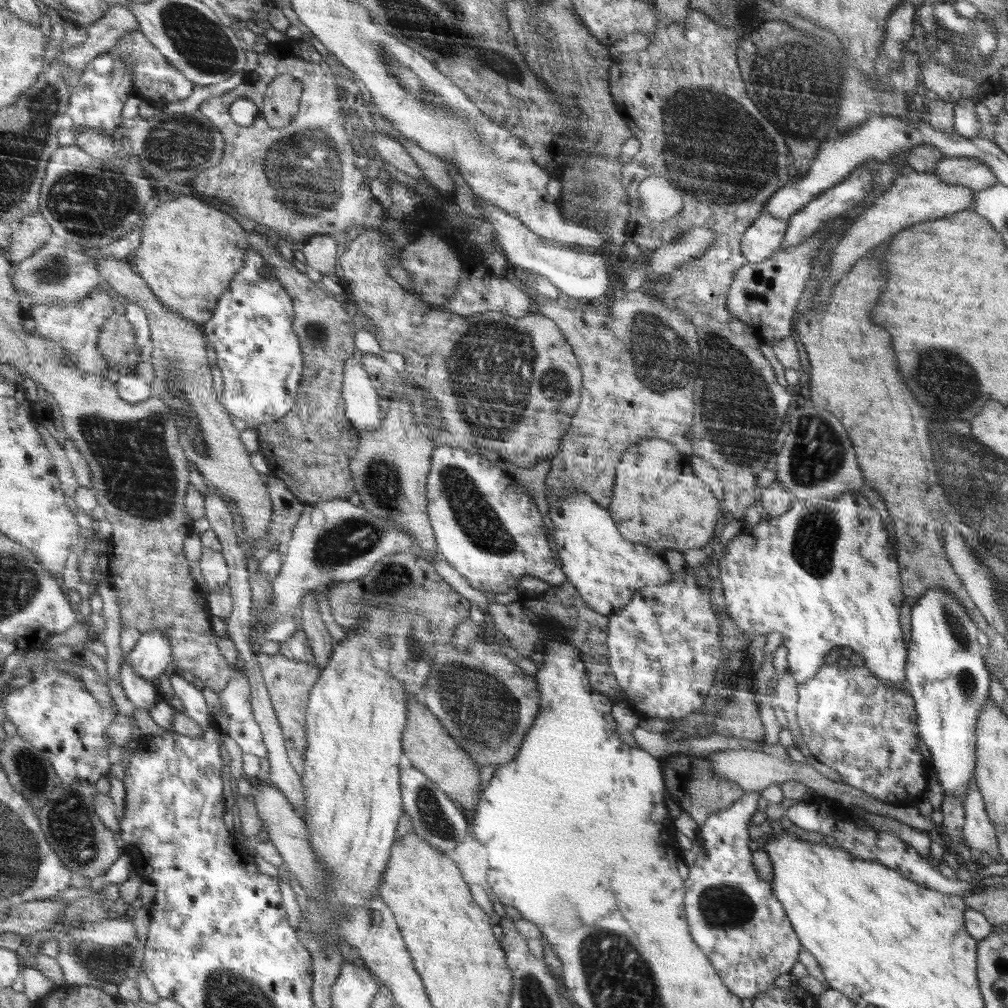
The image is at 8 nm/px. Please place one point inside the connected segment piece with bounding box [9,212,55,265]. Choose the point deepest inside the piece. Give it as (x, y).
(34, 232)

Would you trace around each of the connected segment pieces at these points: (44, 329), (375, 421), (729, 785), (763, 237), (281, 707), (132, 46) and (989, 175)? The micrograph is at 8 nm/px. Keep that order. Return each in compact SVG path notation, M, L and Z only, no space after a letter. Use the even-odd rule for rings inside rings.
M101 288L94 290L90 296L68 308L52 304L28 305L27 308L28 315L31 315L38 324L38 336L62 344L78 368L104 376L110 367L104 354L98 350L98 340L100 340L100 332L108 323L108 319L114 317L117 312L119 311L114 308L114 298Z
M350 358L345 364L346 417L353 421L358 431L379 431L383 426L379 394L371 385L361 360Z
M667 754L660 758L664 768L666 768L666 788L670 788L672 800L688 812L688 816L696 822L699 828L702 828L711 815L715 812L725 811L733 806L745 795L744 790L738 784L723 779L718 779L716 774L712 773L710 767L710 754L692 755L674 755Z
M762 211L741 239L741 251L750 263L762 262L776 253L788 231L789 221Z
M257 652L256 660L262 673L264 686L271 698L272 708L277 713L277 719L280 721L282 732L284 732L286 748L302 754L307 747L305 712L309 692L318 680L320 670L312 663L287 658L280 652L274 655Z
M141 28L129 32L119 45L108 53L112 54L116 62L124 61L135 70L135 94L143 102L149 102L152 106L165 110L166 106L172 102L180 102L180 100L190 98L194 88L197 88L196 83L186 77L182 69L176 68L170 62L169 57L162 54L162 51L145 35Z
M964 156L944 157L928 173L939 176L946 184L965 185L976 192L998 183L988 164Z

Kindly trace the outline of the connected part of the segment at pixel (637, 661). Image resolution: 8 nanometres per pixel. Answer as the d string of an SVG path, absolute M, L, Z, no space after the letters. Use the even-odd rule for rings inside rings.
M690 570L674 574L669 583L642 587L625 607L609 616L609 664L613 675L621 685L624 700L639 720L661 718L663 720L688 719L701 709L708 690L715 684L716 668L723 660L721 630L718 630L716 614L710 606L708 592L696 586Z

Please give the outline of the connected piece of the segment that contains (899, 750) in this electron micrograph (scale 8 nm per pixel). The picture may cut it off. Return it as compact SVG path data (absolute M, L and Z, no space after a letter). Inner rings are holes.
M838 663L822 665L812 679L797 685L797 723L801 739L808 746L810 754L826 766L834 769L844 783L865 792L882 802L906 802L906 806L918 806L916 798L926 790L926 772L920 768L922 754L916 752L918 740L918 716L915 700L909 693L907 684L891 687L878 678L866 664L863 666L841 666ZM876 748L894 748L894 752L874 752Z

